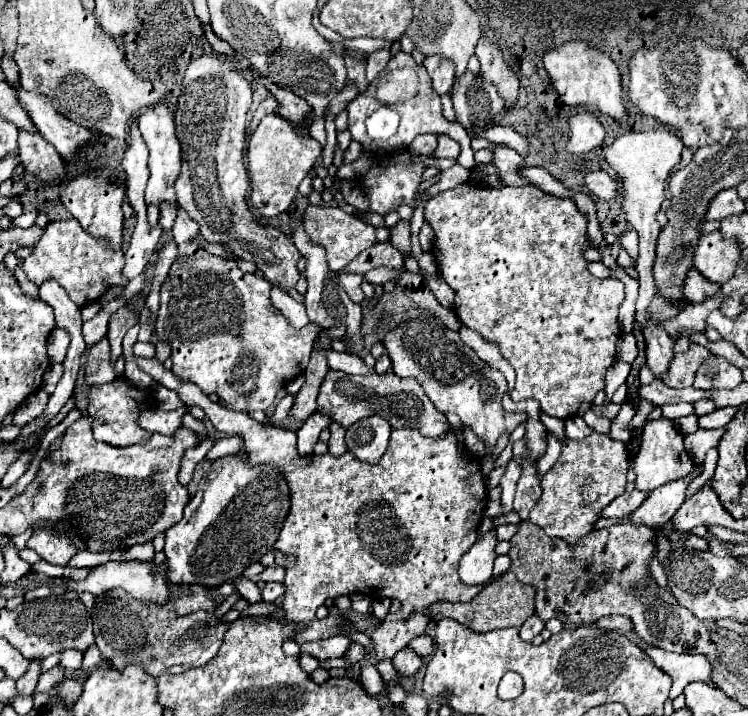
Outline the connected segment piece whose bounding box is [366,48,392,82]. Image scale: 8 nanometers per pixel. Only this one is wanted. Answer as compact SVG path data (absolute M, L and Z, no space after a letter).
M382 48L382 50L376 50L372 54L368 54L368 64L366 64L366 76L368 76L368 82L372 82L380 70L384 70L384 66L388 64L388 60L392 58L390 50L388 48Z

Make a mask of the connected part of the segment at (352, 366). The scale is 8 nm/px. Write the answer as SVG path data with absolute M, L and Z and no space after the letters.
M328 352L328 364L332 370L340 370L344 374L376 374L376 368L368 368L360 356L348 352Z

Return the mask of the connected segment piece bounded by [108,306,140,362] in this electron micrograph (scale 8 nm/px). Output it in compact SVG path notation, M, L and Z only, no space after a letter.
M122 306L116 314L110 316L108 340L112 346L112 362L116 362L116 358L122 354L122 338L138 322L138 318L140 318L140 314L128 306Z

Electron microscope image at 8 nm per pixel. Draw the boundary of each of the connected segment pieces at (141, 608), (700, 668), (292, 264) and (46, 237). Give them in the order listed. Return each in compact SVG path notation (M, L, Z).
M120 588L96 598L92 618L96 646L108 664L114 668L140 664L154 678L166 672L180 674L210 662L224 642L224 632L230 628L230 624L224 624L222 618L216 616L216 610L176 616L170 602L158 606L146 600L134 600Z
M644 644L642 652L648 654L648 658L654 662L654 666L658 666L662 672L666 672L674 680L674 684L670 688L672 700L682 694L682 690L688 682L692 682L692 680L708 682L708 672L712 666L700 654L676 654L676 652L666 652L666 650L650 646L650 644Z
M202 54L190 62L184 78L182 78L182 96L176 106L176 134L182 144L182 172L174 182L178 206L184 208L192 220L200 224L202 238L210 244L226 244L232 254L240 260L254 260L258 270L264 272L264 278L272 284L280 284L284 290L296 286L300 272L296 268L300 260L300 252L292 240L282 234L278 228L270 224L260 224L248 202L248 172L244 168L244 144L246 144L246 114L252 104L252 88L250 80L244 78L238 64L224 54Z
M72 218L50 222L40 242L34 246L34 252L24 260L22 268L34 284L40 284L48 278L58 280L58 284L66 288L70 300L76 306L84 306L86 302L98 300L98 296L104 294L112 284L128 284L122 276L124 250L114 250L106 240L94 238L92 234L84 232L84 228L80 228L80 224Z

